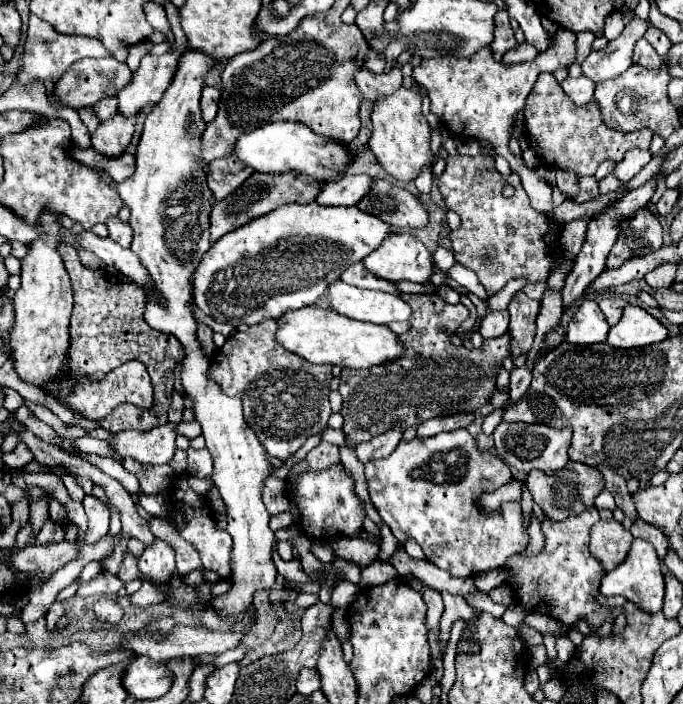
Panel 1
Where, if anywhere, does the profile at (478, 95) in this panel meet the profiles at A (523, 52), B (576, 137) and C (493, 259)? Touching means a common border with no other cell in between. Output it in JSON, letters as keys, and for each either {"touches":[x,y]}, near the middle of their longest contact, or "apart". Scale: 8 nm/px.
{"A":{"touches":[519,62]},"B":{"touches":[534,84]},"C":{"touches":[527,193]}}

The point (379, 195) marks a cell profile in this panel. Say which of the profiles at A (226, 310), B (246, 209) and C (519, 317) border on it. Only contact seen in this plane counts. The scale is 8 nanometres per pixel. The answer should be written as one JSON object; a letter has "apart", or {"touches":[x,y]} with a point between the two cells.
{"A":{"touches":[375,216]},"B":"apart","C":"apart"}

